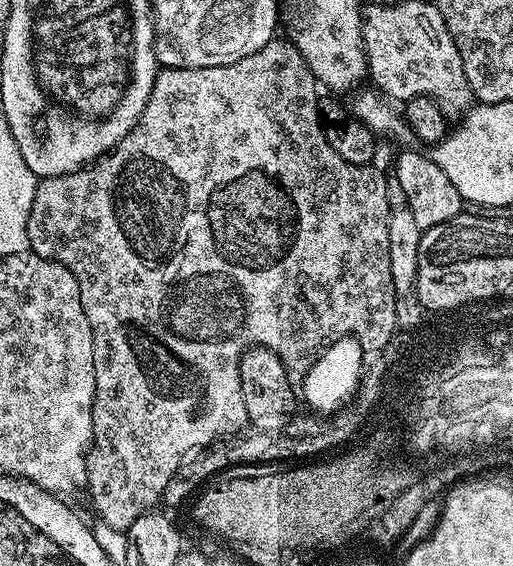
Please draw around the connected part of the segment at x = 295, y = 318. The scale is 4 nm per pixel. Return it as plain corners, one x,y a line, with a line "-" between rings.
273,40
258,48
250,56
242,60
234,60
234,64
225,66
215,66
214,68
164,68
159,71
152,85
150,96
146,100
146,108
140,113
140,118
134,124
125,138
116,146
116,149
109,150
102,158
97,158
95,162
84,167
83,170
75,170
72,174
63,174
53,178
42,178
36,183
34,192
34,204
30,208
30,220
28,221
28,248
31,253
49,258
51,262
57,262
67,268
78,280
80,289
80,299
86,312
86,320
90,320
92,329
92,339
94,340
94,404
92,405
92,441
84,455
84,473
86,475
86,487
92,493
92,502
96,505
99,521
110,524
110,528
118,528
125,532
132,527
134,522
143,514
149,513
153,509
155,502
161,501
166,484
170,484
170,476
174,476
174,468
166,468
166,450
162,450
162,430
152,430
152,364
154,364
154,352
162,352
162,348
220,348
220,350
240,350
247,346
260,346
264,342
274,344
276,350
285,356
288,365
293,369
304,369
308,362
314,357
316,349
327,345
337,335
346,330
353,330
353,327
360,325
361,318
385,318
392,311
392,301
396,297
394,280
391,278
390,262
390,241
388,224
388,190
390,182
384,179
384,174
380,170
375,170
375,165
369,164
359,166
350,164
330,148
330,144
324,135
322,125
322,110
316,107
316,90
318,83
316,77
310,72
302,52
294,43
287,40

